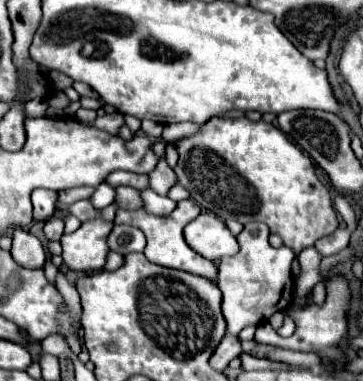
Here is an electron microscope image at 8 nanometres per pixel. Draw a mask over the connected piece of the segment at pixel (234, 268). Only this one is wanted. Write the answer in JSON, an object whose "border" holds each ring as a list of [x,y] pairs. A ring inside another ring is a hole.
{"border":[[[257,222],[255,234],[253,230],[245,228],[236,237],[239,252],[231,258],[221,258],[217,286],[223,292],[223,316],[227,320],[229,334],[239,334],[245,326],[253,326],[253,324],[257,326],[261,322],[267,322],[271,314],[289,308],[293,302],[293,278],[291,278],[291,262],[295,258],[293,250],[281,246],[283,240],[277,234],[271,234],[269,242],[267,236],[269,236],[269,228]],[[287,282],[289,282],[289,294],[285,294]]]}

